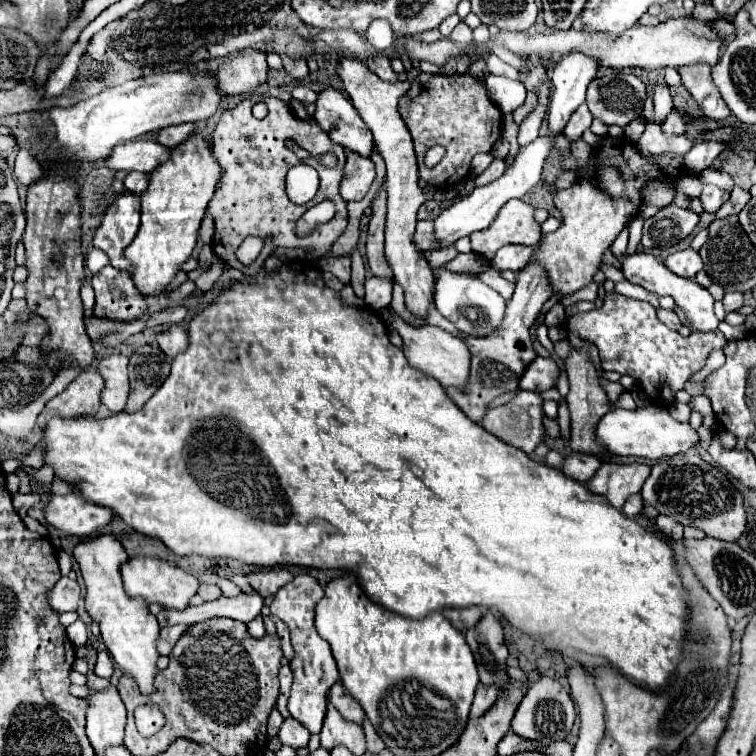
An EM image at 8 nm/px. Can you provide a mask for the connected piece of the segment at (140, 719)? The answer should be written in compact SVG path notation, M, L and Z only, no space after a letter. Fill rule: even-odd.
M139 706L135 710L135 724L143 736L155 734L163 726L163 714L155 706Z

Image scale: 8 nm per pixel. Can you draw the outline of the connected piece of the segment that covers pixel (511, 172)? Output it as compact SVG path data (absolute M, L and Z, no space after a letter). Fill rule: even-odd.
M547 134L547 136L539 136L537 140L533 140L531 144L519 148L519 154L513 158L513 164L505 168L505 172L485 184L485 186L479 186L475 188L471 194L459 198L453 206L445 208L437 218L435 218L435 234L437 234L437 240L441 242L441 246L449 246L453 242L457 242L459 238L463 236L469 236L477 230L485 230L495 218L497 218L497 212L511 200L511 198L523 198L531 188L535 188L541 180L541 172L543 172L543 164L549 156L553 148L553 134Z

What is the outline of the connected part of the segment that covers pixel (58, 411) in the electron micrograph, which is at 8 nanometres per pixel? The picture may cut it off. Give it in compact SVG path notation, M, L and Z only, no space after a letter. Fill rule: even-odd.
M87 368L61 394L57 394L45 404L43 418L51 418L51 416L75 418L85 414L95 416L101 406L103 388L105 388L103 376L95 368Z

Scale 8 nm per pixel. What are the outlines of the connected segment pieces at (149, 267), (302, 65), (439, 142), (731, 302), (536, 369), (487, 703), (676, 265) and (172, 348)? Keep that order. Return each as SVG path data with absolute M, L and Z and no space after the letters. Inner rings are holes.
M195 134L193 140L185 140L177 148L171 150L171 160L161 164L161 168L155 168L149 178L149 188L145 194L141 194L141 228L135 236L135 240L125 248L125 258L129 260L131 268L129 274L135 282L135 288L141 296L159 296L167 290L169 282L175 278L175 274L181 270L181 264L191 258L191 252L197 242L197 232L201 226L201 220L205 216L207 204L213 198L215 186L221 176L221 166L207 148L207 142L203 136Z
M285 58L285 60L283 60L283 66L285 66L287 74L291 74L291 76L297 78L297 80L309 76L307 62L305 62L305 60L291 60L291 58Z
M469 74L433 76L423 84L415 100L399 100L399 112L413 136L419 176L433 186L453 186L469 174L469 164L475 154L491 152L501 136L501 110L487 98L485 84ZM431 146L443 146L445 156L433 168L427 168L423 158Z
M729 292L723 296L723 306L725 306L725 312L733 312L737 310L739 306L743 306L743 294L741 292Z
M537 356L529 368L525 370L525 374L521 376L519 388L521 390L531 390L531 392L545 392L555 388L557 378L559 378L559 366L551 360L551 358L541 358Z
M479 684L477 692L475 692L475 700L473 700L469 718L471 718L471 720L481 718L481 716L495 704L497 696L499 696L499 690L497 690L495 686L483 686L483 684Z
M687 248L687 250L681 250L681 252L667 256L665 266L683 278L695 278L695 274L703 268L703 260L697 250Z
M171 326L169 330L157 334L157 344L169 358L175 358L189 346L189 334L181 326Z

